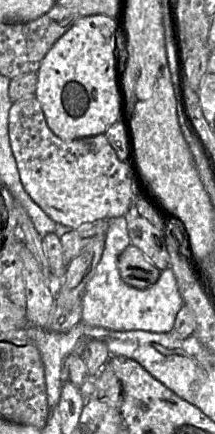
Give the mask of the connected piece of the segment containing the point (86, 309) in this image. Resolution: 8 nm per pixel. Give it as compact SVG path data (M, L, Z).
M128 216L116 217L109 222L102 257L83 296L82 322L115 331L171 332L176 315L185 304L179 292L173 270L170 267L161 270L158 281L146 289L137 289L129 286L120 276L118 259L130 245L128 218Z

